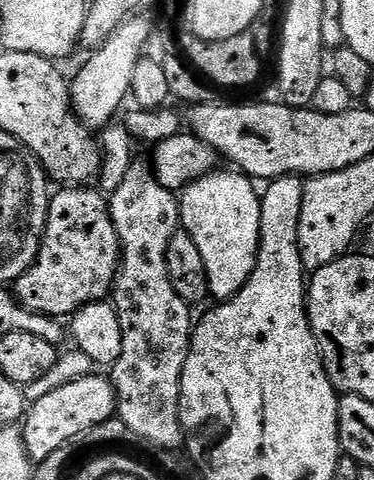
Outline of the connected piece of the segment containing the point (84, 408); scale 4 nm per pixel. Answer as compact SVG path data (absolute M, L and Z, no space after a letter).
M87 374L84 378L75 378L72 382L63 382L52 390L47 390L35 403L30 403L21 422L23 443L32 463L38 464L64 444L71 444L81 432L116 417L115 390L110 377L99 374Z

